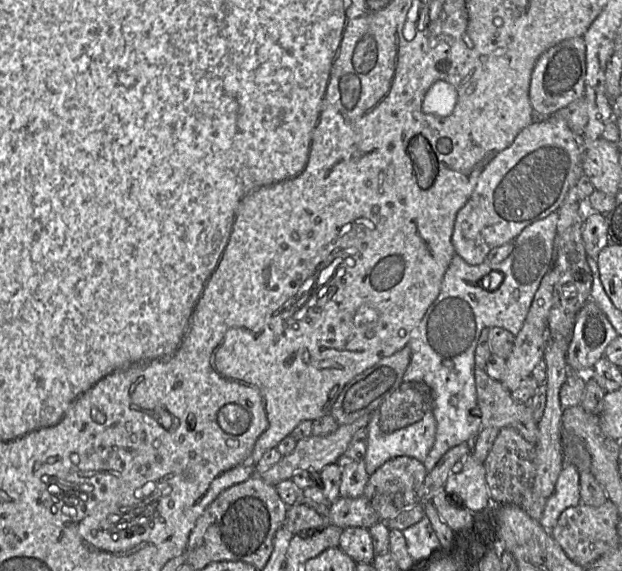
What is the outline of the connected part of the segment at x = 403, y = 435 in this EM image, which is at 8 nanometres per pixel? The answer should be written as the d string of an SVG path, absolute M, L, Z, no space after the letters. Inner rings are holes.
M379 409L371 413L367 429L367 448L363 458L368 475L373 474L386 461L408 456L423 463L430 452L436 432L436 420L432 412L405 428L383 433L379 427Z

